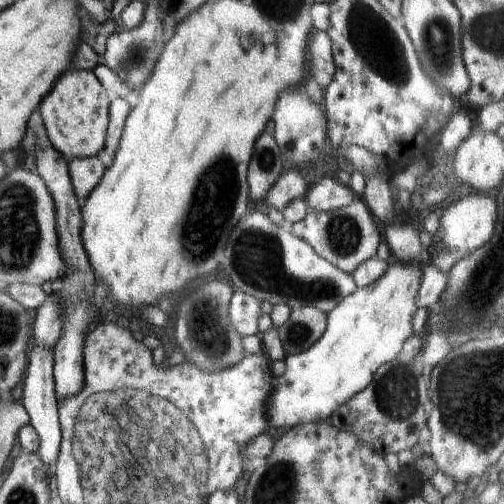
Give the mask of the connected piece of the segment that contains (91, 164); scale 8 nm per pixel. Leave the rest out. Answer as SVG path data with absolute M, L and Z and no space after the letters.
M98 155L73 158L70 160L68 167L74 194L82 206L92 190L100 184L107 168L100 161Z

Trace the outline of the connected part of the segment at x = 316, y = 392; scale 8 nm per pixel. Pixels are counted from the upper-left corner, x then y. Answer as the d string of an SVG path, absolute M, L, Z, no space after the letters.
M418 260L414 262L410 261L395 261L392 264L388 264L386 272L371 285L365 286L364 288L357 288L352 294L346 296L339 302L328 314L327 314L327 325L324 334L315 342L308 350L304 352L288 355L284 360L286 361L286 370L282 376L274 377L273 386L268 399L267 412L268 420L270 420L270 431L282 433L293 426L300 423L309 423L316 421L326 421L329 416L339 407L342 403L348 402L350 398L356 396L361 390L364 390L372 382L374 373L387 362L393 361L403 350L403 344L407 338L410 338L414 333L412 331L412 316L416 312L416 298L418 298L418 289L420 284L425 283L423 278L422 265Z

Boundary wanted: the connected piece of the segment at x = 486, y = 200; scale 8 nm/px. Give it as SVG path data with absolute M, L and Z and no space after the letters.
M471 192L452 203L442 214L438 232L449 250L459 250L464 256L484 246L494 234L496 200L488 193Z

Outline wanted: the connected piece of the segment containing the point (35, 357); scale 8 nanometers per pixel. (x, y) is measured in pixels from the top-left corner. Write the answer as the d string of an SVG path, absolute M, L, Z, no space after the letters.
M36 343L27 358L24 386L22 386L22 406L28 413L30 422L39 436L39 449L36 454L54 468L55 460L59 455L61 443L61 426L59 425L58 406L55 397L55 380L53 377L53 348Z

